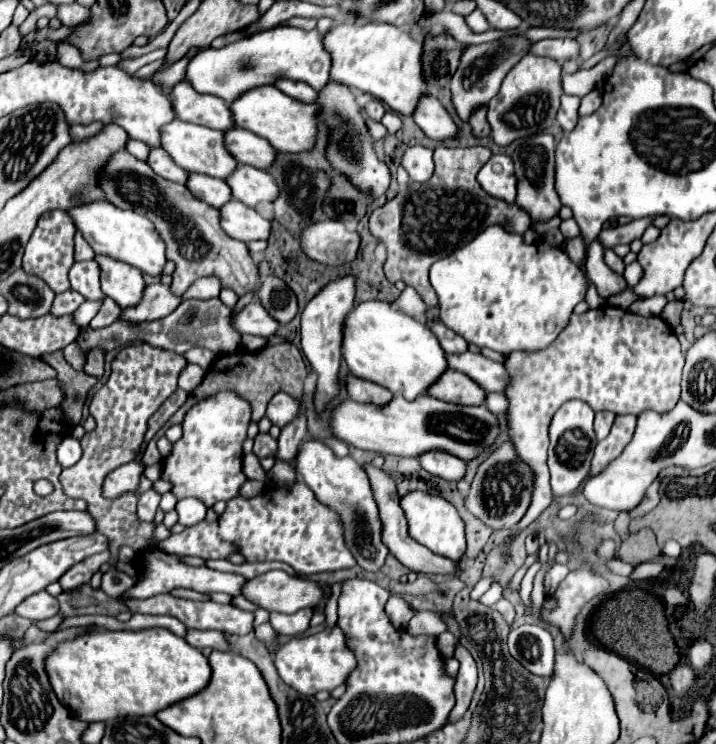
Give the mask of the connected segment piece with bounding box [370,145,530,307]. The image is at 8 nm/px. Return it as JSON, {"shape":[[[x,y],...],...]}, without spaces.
{"shape":[[[440,145],[434,149],[434,177],[426,183],[410,183],[408,187],[402,187],[392,201],[374,209],[370,215],[372,235],[388,249],[384,265],[386,277],[392,283],[404,281],[408,287],[416,289],[428,307],[438,305],[438,297],[428,281],[428,271],[434,261],[460,249],[460,245],[470,243],[488,225],[500,223],[514,233],[526,233],[530,227],[528,211],[516,203],[504,203],[502,199],[486,195],[476,181],[476,174],[491,156],[490,149],[480,145],[466,149]]]}

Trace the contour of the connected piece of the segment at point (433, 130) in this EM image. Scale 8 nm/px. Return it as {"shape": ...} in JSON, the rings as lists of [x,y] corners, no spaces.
{"shape":[[[424,95],[420,99],[414,121],[430,139],[446,141],[446,139],[458,139],[460,137],[458,125],[450,117],[450,113],[444,109],[444,105],[432,95]]]}

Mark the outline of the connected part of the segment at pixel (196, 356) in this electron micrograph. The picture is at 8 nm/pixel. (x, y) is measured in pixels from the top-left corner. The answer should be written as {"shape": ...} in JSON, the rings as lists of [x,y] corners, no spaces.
{"shape":[[[194,347],[194,349],[186,351],[184,357],[188,359],[188,363],[196,363],[196,365],[200,365],[202,369],[208,369],[208,367],[212,365],[212,361],[216,359],[216,355],[214,355],[212,351],[204,349],[204,347]]]}

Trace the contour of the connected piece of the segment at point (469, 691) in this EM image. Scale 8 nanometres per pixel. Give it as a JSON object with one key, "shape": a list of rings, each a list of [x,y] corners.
{"shape":[[[456,645],[454,649],[454,657],[460,661],[460,671],[458,671],[458,679],[454,685],[454,695],[456,695],[456,705],[448,715],[448,723],[450,721],[460,721],[464,717],[464,713],[470,707],[476,683],[478,683],[478,667],[474,657],[470,655],[470,651],[464,645]]]}

